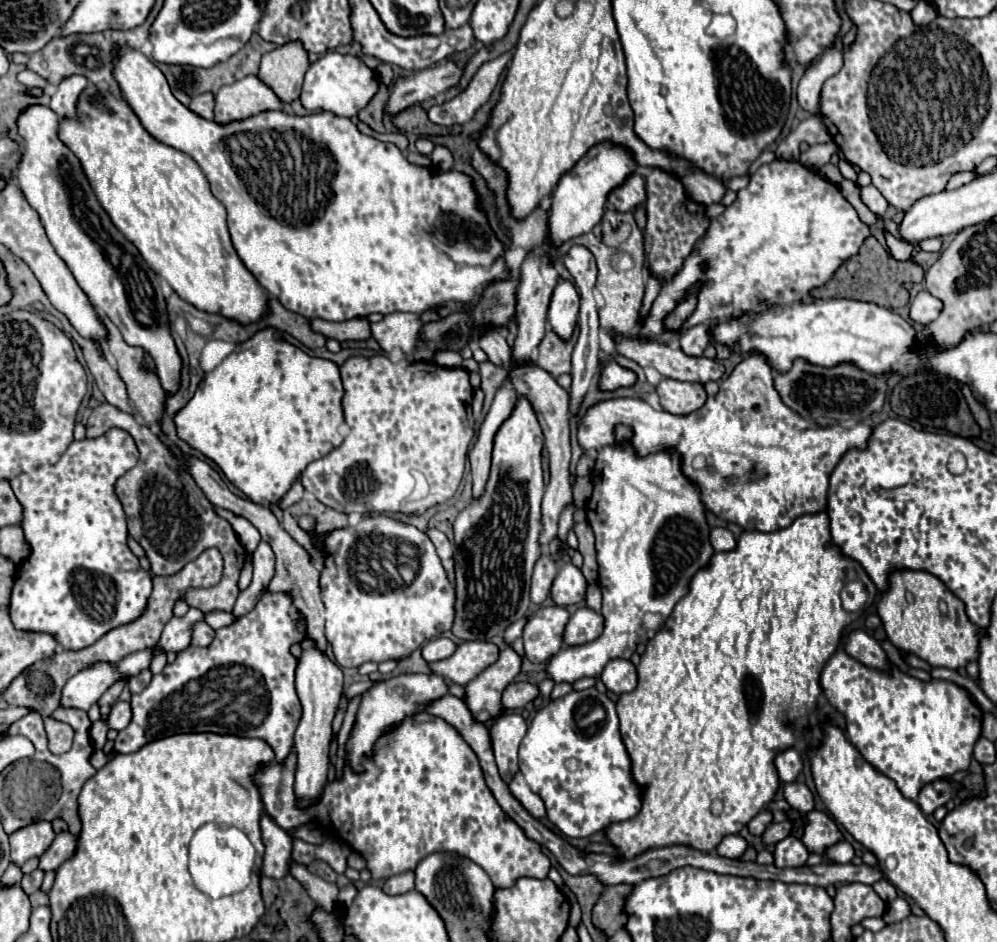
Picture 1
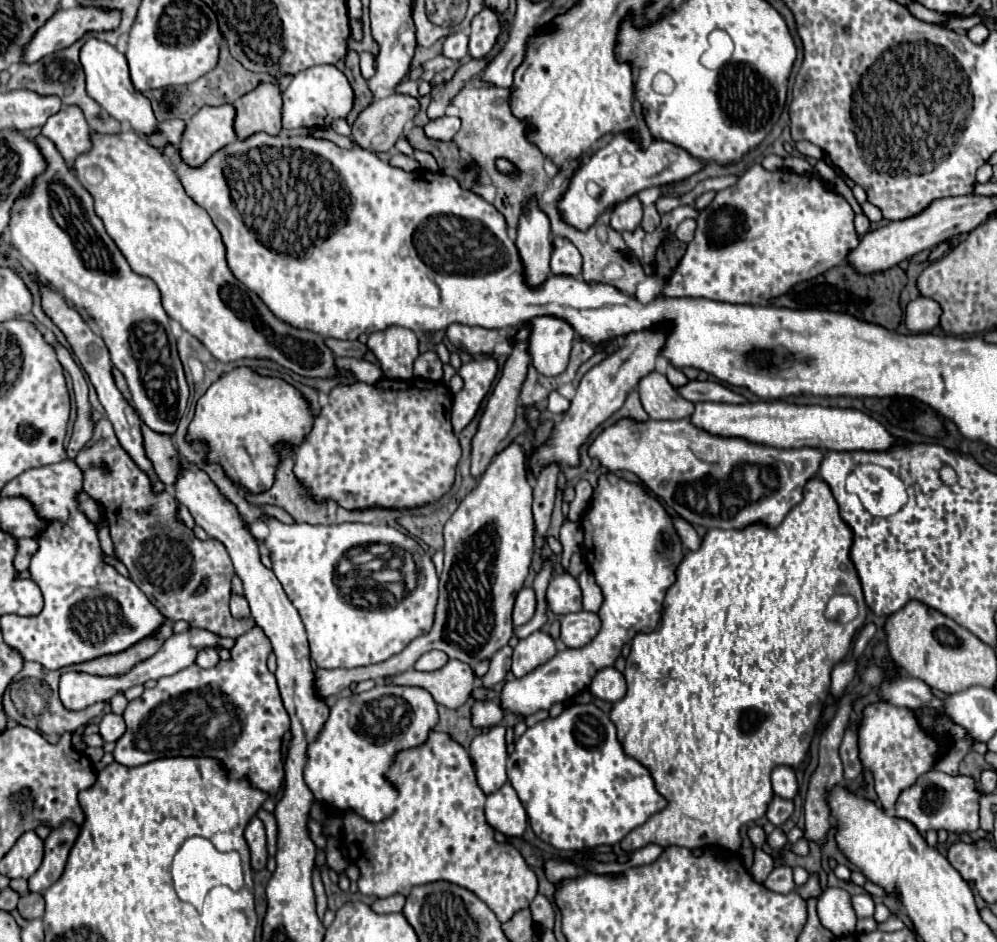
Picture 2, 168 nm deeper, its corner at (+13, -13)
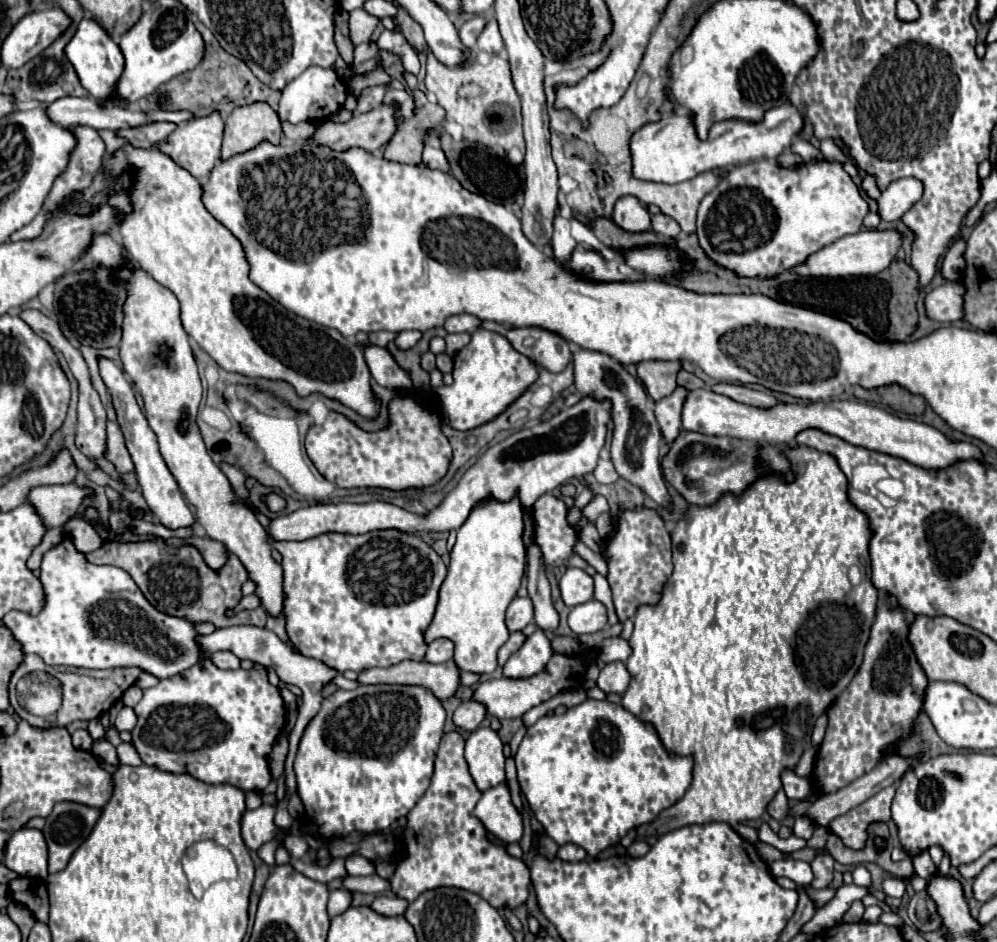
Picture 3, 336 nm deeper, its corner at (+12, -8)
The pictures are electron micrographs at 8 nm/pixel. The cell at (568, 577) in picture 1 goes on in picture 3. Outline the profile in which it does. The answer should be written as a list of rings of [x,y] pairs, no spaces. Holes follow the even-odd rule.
[[[567,568],[559,580],[559,592],[565,606],[577,606],[593,598],[593,578],[581,568]]]

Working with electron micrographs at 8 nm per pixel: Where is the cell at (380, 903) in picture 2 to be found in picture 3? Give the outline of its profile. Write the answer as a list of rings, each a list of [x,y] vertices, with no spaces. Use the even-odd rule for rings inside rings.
[[[377,896],[371,904],[371,908],[383,916],[399,916],[407,908],[407,900],[397,898],[397,896]]]

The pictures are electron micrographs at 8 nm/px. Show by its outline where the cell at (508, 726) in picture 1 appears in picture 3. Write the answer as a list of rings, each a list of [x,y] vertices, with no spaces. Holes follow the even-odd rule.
[[[491,728],[473,730],[465,744],[465,760],[481,792],[505,782],[503,742],[495,730]]]

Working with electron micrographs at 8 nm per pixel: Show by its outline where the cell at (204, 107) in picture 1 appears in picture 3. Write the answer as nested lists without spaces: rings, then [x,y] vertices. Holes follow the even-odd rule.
[[[151,122],[151,124],[119,130],[117,134],[127,138],[127,142],[131,142],[137,148],[153,148],[155,144],[161,144],[163,140],[167,140],[167,136],[175,128],[177,124],[171,124],[171,122]]]

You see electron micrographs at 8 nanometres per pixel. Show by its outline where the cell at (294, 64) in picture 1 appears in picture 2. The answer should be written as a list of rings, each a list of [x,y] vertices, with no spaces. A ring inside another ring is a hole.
[[[274,83],[258,85],[254,93],[240,97],[234,103],[234,109],[234,133],[240,141],[260,131],[268,135],[278,135],[282,129],[282,95]]]

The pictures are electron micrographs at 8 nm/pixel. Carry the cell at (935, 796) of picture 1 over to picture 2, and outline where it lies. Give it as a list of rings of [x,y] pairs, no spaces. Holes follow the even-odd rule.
[[[926,771],[918,781],[904,789],[896,801],[894,815],[910,821],[920,835],[926,831],[948,831],[948,833],[972,833],[980,827],[980,791],[976,789],[976,781],[970,775],[948,775],[942,771]]]

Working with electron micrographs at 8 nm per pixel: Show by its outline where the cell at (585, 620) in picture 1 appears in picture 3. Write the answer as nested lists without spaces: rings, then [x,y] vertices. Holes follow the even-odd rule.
[[[589,600],[585,604],[579,604],[579,606],[571,608],[567,622],[569,622],[569,628],[577,636],[591,634],[591,632],[601,630],[607,624],[607,610],[601,602]]]

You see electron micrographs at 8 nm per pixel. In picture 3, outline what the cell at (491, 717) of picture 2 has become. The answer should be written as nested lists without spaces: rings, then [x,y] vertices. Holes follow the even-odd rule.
[[[469,700],[469,702],[463,702],[455,710],[453,722],[457,724],[457,728],[473,732],[475,728],[481,726],[481,722],[485,720],[485,716],[487,716],[487,708],[483,708],[483,704],[479,704],[475,700]]]

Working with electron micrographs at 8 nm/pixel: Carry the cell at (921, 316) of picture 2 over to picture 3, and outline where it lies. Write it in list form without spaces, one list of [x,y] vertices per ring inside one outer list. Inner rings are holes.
[[[945,282],[925,296],[927,318],[935,322],[957,322],[963,318],[963,284]]]

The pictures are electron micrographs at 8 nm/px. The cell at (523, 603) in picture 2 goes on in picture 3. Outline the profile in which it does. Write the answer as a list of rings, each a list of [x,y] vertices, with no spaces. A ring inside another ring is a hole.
[[[529,596],[513,598],[513,602],[507,608],[507,628],[511,632],[523,630],[529,622],[533,622],[533,612],[535,612],[535,608],[533,608]]]

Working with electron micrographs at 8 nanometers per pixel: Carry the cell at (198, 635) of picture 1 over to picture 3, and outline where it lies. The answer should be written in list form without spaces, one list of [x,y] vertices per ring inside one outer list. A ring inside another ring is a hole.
[[[213,652],[209,656],[209,660],[217,666],[217,668],[239,668],[239,658],[233,652]]]

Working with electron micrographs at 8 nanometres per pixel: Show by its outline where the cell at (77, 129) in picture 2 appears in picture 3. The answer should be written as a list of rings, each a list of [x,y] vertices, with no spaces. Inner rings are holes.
[[[69,128],[71,132],[75,132],[77,138],[77,146],[71,150],[67,168],[63,174],[57,176],[43,208],[45,210],[53,210],[63,196],[67,196],[69,192],[75,190],[85,190],[93,176],[99,174],[101,164],[103,164],[103,156],[105,156],[105,144],[101,140],[101,136],[97,134],[97,130],[93,128]]]

